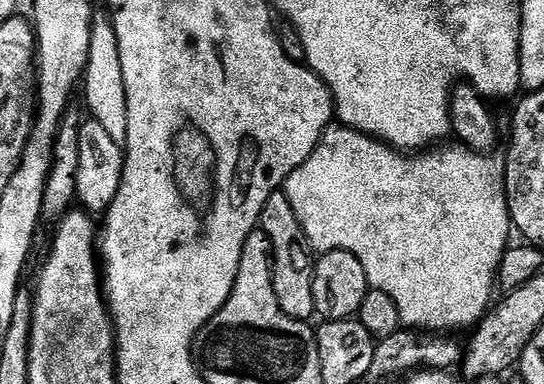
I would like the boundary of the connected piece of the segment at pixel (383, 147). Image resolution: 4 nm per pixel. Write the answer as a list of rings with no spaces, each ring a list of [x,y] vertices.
[[[337,122],[330,126],[326,132],[322,132],[321,140],[315,146],[311,158],[307,158],[307,162],[303,162],[285,179],[283,191],[287,202],[291,202],[291,210],[295,210],[295,218],[299,218],[309,239],[309,246],[314,253],[343,250],[355,254],[355,258],[359,258],[359,263],[363,265],[363,271],[367,273],[370,289],[383,290],[383,294],[387,294],[387,298],[391,298],[391,302],[395,302],[395,306],[399,306],[399,318],[406,329],[453,334],[458,331],[456,328],[469,330],[480,324],[481,319],[489,311],[491,301],[494,299],[493,288],[495,292],[497,271],[506,248],[511,244],[511,240],[509,240],[511,221],[509,219],[509,203],[505,197],[504,159],[497,154],[472,152],[470,148],[464,146],[441,147],[445,146],[433,146],[428,150],[418,151],[416,155],[406,154],[404,151],[392,148],[390,144],[384,144],[373,136],[357,132],[353,128],[347,128],[344,124]]]

